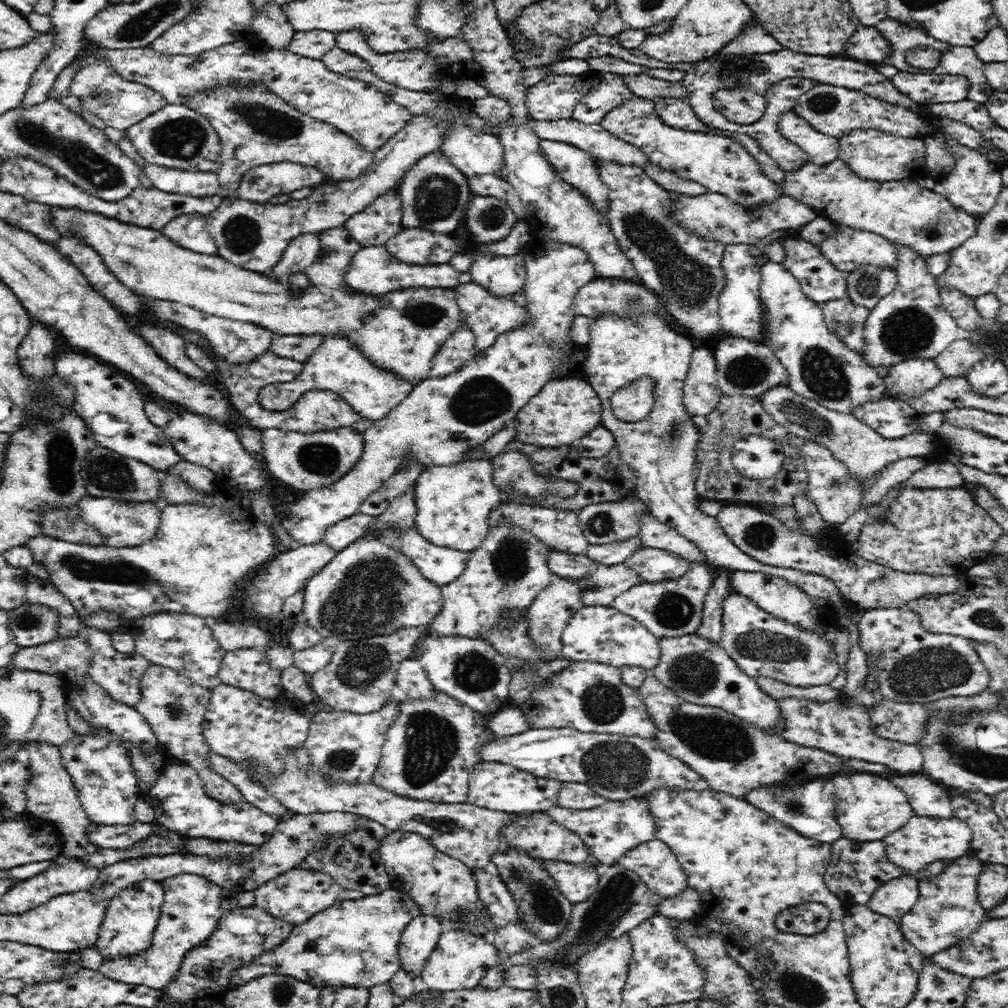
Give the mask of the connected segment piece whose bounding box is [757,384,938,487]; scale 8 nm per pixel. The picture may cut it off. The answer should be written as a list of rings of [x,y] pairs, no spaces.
[[[778,384],[774,388],[768,388],[757,398],[764,409],[764,413],[770,416],[772,421],[788,433],[802,439],[815,440],[830,447],[834,456],[842,459],[848,465],[850,471],[866,475],[868,487],[874,484],[873,474],[884,464],[905,456],[924,454],[932,449],[935,443],[938,443],[936,437],[930,437],[918,431],[895,439],[878,435],[878,432],[875,432],[849,413],[828,408],[816,400],[801,396],[789,384]]]

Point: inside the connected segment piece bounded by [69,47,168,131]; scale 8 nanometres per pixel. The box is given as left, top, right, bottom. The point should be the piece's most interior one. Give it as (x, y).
(121, 104)

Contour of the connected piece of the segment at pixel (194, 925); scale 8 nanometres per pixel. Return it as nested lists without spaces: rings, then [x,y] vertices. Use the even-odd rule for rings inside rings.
[[[179,873],[160,881],[162,906],[150,944],[130,955],[104,957],[97,972],[116,982],[144,985],[160,990],[178,972],[180,961],[190,948],[197,947],[214,930],[216,921],[235,904],[229,892],[214,881],[198,874]]]

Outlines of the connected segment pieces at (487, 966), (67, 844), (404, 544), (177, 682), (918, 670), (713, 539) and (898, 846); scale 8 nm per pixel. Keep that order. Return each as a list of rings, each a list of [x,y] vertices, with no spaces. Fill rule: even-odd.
[[[449,928],[442,931],[434,952],[425,961],[419,977],[426,984],[426,988],[435,991],[472,989],[481,984],[490,970],[497,968],[500,952],[491,939]]]
[[[36,742],[36,744],[30,744],[27,750],[29,752],[30,780],[24,786],[26,813],[31,813],[52,823],[62,842],[62,857],[66,859],[82,858],[82,856],[94,852],[96,846],[90,845],[84,839],[84,830],[90,819],[78,800],[77,790],[74,788],[70,775],[61,765],[57,746]]]
[[[388,523],[380,529],[379,537],[390,547],[398,549],[400,552],[409,556],[420,569],[420,572],[428,578],[433,580],[441,587],[450,584],[457,576],[462,574],[465,569],[467,560],[470,558],[471,551],[454,550],[453,548],[438,546],[426,539],[420,532],[420,529],[414,525],[396,525]]]
[[[149,662],[142,671],[140,680],[140,698],[135,704],[135,709],[150,723],[154,734],[158,740],[165,745],[171,756],[177,760],[183,761],[186,765],[191,766],[199,774],[199,777],[206,785],[206,791],[213,797],[221,801],[237,801],[242,799],[241,794],[236,787],[228,782],[210,763],[210,754],[212,747],[206,741],[203,724],[205,723],[205,714],[208,710],[208,704],[211,697],[211,688],[202,686],[181,673],[175,668],[170,668],[161,664]]]
[[[882,606],[870,608],[858,622],[858,648],[866,654],[868,690],[875,692],[881,700],[898,704],[929,703],[949,696],[970,696],[984,691],[989,686],[989,674],[980,662],[976,651],[961,636],[929,632],[921,616],[906,607]]]
[[[602,316],[600,319],[592,321],[588,346],[590,355],[584,360],[584,372],[589,377],[589,384],[596,390],[600,401],[602,401],[602,406],[604,407],[603,426],[620,441],[620,446],[618,447],[621,448],[622,457],[637,472],[638,489],[636,494],[650,506],[653,516],[664,524],[668,524],[680,531],[686,538],[698,543],[702,551],[708,555],[711,567],[726,567],[731,571],[764,571],[780,575],[790,582],[796,583],[804,592],[813,596],[814,600],[817,600],[823,607],[835,610],[840,605],[849,615],[851,608],[841,604],[842,595],[833,578],[818,573],[804,572],[798,568],[775,567],[756,560],[753,556],[742,552],[730,540],[730,537],[723,531],[717,517],[708,516],[700,510],[700,498],[695,490],[694,462],[694,447],[699,436],[696,433],[697,427],[691,422],[691,416],[684,411],[682,404],[683,387],[697,347],[696,344],[692,344],[686,336],[679,335],[670,328],[665,328],[661,324],[661,320],[658,320],[655,316],[648,316],[640,323],[634,324],[627,320]],[[640,379],[650,380],[650,383],[654,385],[651,394],[651,399],[653,400],[651,412],[646,418],[632,423],[621,420],[613,412],[611,400],[622,388],[630,387]]]
[[[914,815],[910,817],[906,826],[901,826],[888,836],[884,836],[881,842],[888,863],[900,869],[903,876],[918,878],[935,863],[948,865],[967,855],[971,844],[971,833],[968,825],[957,818],[935,819]]]

